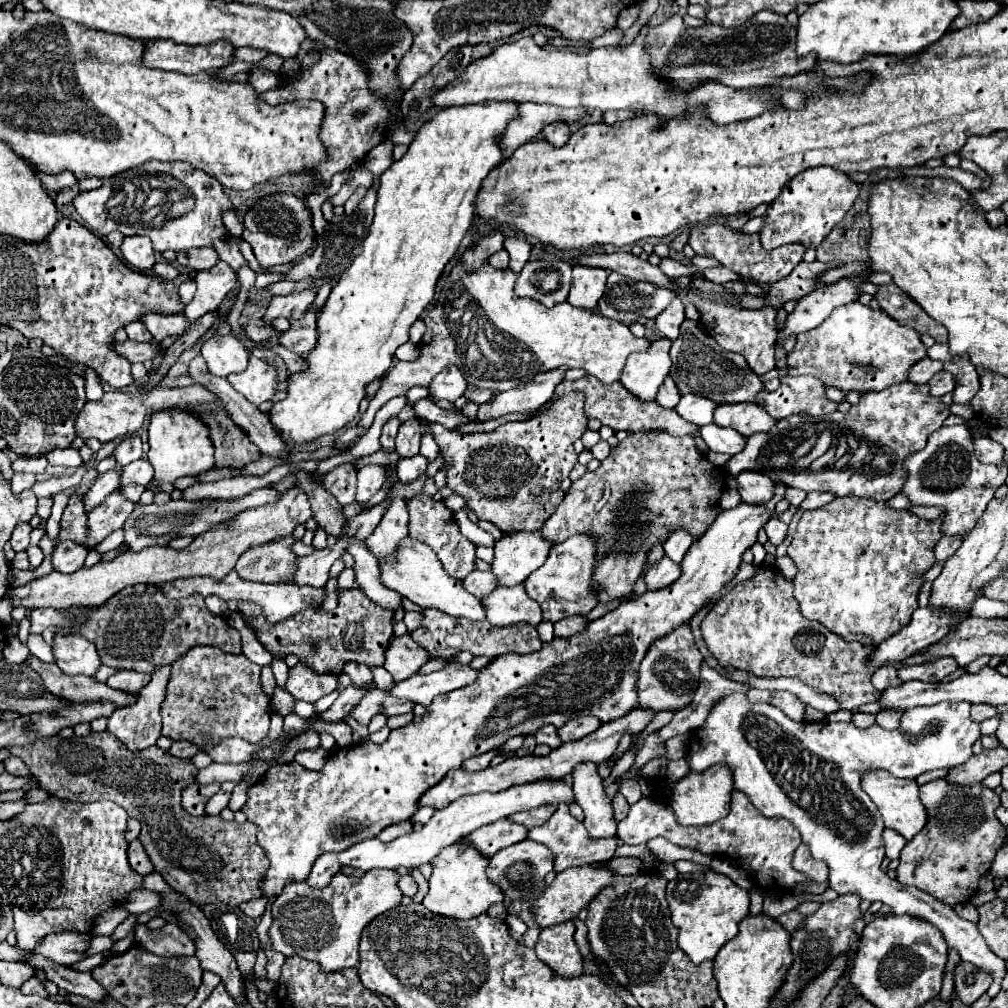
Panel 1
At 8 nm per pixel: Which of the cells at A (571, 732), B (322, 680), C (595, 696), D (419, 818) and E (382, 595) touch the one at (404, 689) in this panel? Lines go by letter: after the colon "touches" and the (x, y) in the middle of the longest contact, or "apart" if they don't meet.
A: apart
B: apart
C: touches (455, 689)
D: apart
E: apart

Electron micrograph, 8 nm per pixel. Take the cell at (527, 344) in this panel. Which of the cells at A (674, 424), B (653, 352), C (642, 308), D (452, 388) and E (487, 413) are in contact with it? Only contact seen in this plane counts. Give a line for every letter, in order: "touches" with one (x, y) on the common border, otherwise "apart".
A: touches (602, 381)
B: touches (627, 358)
C: touches (608, 317)
D: touches (450, 365)
E: touches (533, 378)

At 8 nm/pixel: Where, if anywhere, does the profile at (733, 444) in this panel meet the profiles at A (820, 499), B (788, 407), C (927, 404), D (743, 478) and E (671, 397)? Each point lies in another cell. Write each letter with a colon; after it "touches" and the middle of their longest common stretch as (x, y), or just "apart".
A: apart
B: apart
C: touches (741, 450)
D: apart
E: apart

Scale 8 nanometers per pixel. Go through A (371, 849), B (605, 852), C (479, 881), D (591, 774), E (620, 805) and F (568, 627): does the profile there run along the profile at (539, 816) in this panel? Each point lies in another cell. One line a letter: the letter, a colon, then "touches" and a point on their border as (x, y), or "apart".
A: touches (533, 807)
B: touches (547, 820)
C: apart
D: apart
E: apart
F: apart

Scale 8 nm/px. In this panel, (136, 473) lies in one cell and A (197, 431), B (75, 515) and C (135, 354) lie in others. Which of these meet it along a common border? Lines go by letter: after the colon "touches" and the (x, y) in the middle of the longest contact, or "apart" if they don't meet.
A: touches (152, 466)
B: apart
C: apart

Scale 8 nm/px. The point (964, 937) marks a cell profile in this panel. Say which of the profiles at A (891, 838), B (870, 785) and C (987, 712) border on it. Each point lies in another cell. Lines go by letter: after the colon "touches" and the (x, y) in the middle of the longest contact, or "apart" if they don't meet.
A: touches (882, 842)
B: touches (869, 796)
C: touches (970, 717)

